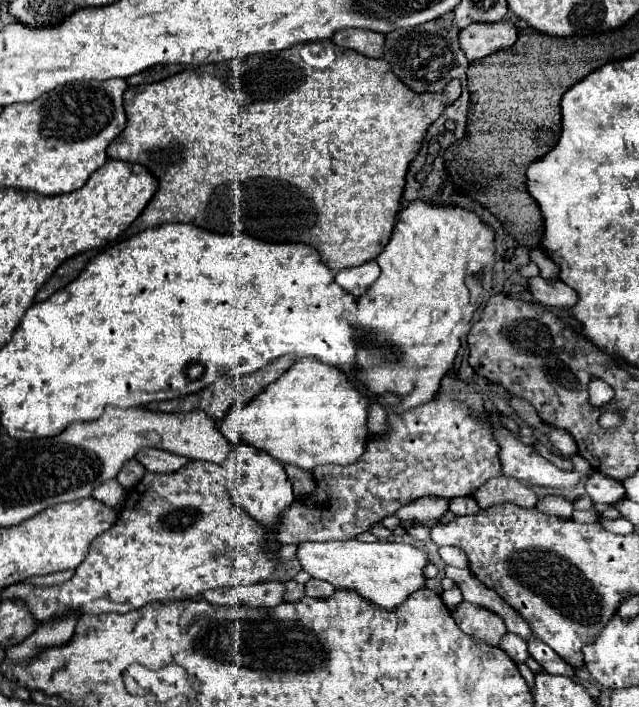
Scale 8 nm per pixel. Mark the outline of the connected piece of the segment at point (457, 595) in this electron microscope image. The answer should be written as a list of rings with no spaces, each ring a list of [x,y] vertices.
[[[454,585],[452,589],[444,591],[444,593],[442,593],[442,599],[444,599],[444,603],[446,603],[450,609],[454,609],[456,605],[462,603],[462,591],[460,591],[460,587]]]

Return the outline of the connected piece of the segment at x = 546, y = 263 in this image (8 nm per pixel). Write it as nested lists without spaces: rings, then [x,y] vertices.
[[[534,249],[530,253],[530,259],[540,267],[540,275],[544,275],[544,279],[558,279],[558,267],[556,263],[542,251],[542,249]]]

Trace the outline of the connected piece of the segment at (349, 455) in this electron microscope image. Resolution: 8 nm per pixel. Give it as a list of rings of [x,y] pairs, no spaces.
[[[300,357],[296,363],[274,383],[270,383],[260,395],[256,395],[244,409],[234,411],[230,409],[230,415],[222,421],[220,429],[222,433],[236,443],[236,431],[240,433],[240,441],[254,445],[268,455],[272,455],[276,461],[298,465],[302,469],[312,469],[316,465],[352,465],[358,461],[366,447],[368,439],[368,399],[358,391],[352,377],[348,377],[340,367],[324,365],[322,361],[314,357]]]

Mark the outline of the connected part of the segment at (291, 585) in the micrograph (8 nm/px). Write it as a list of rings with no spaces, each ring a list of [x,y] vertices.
[[[286,581],[286,603],[294,603],[300,601],[304,597],[304,585],[296,585],[294,581]]]

